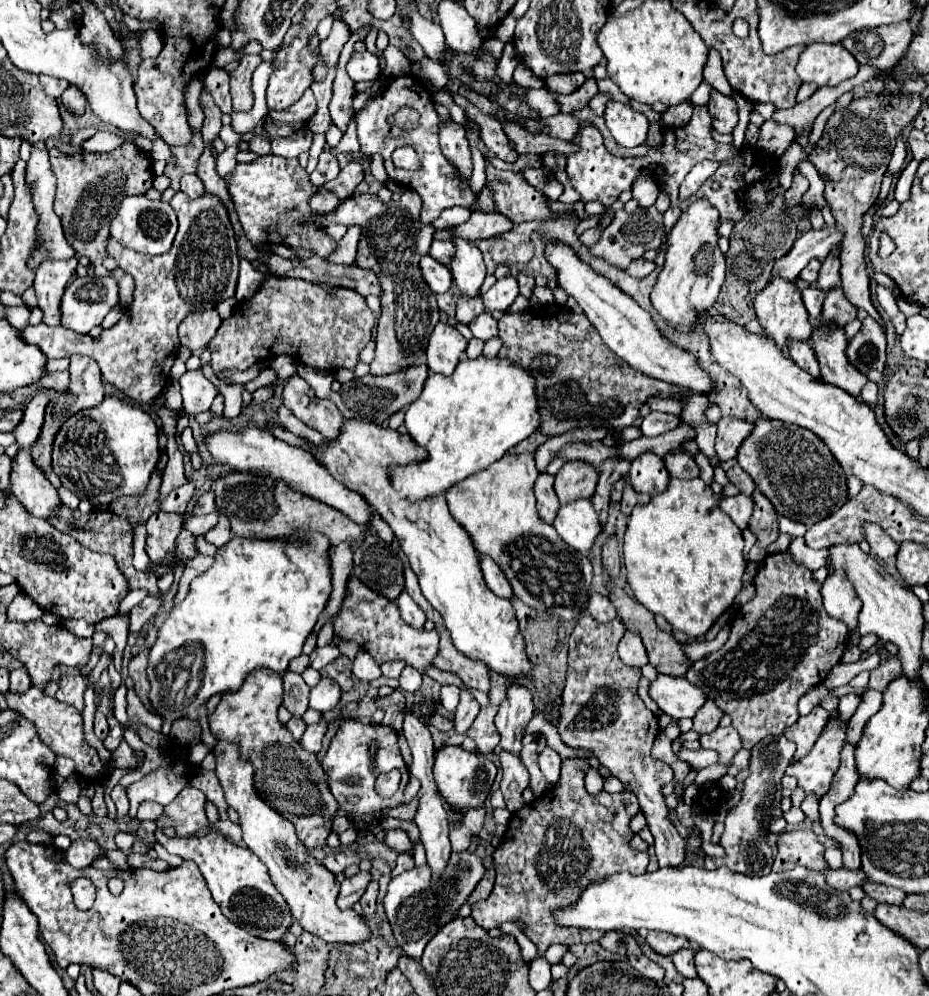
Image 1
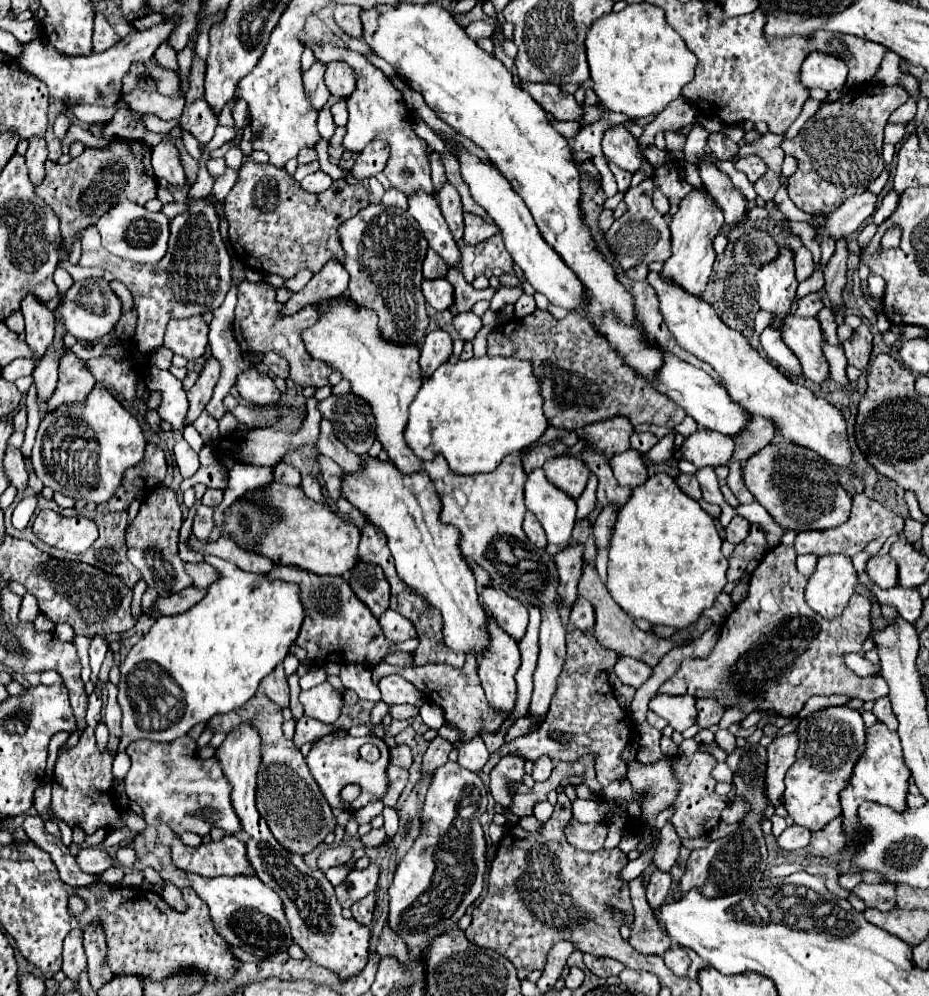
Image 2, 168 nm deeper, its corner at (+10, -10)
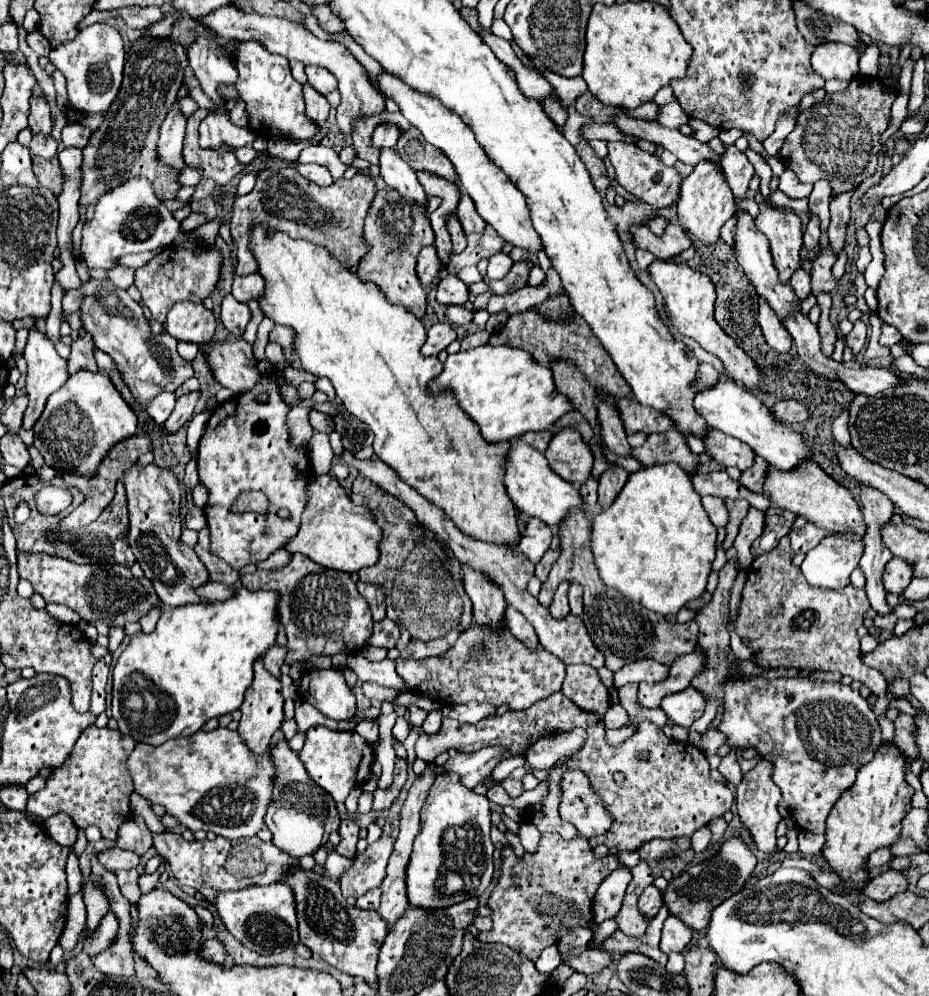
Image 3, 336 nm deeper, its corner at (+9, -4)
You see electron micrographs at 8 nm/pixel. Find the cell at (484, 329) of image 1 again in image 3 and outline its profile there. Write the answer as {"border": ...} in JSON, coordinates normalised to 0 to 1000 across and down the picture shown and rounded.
{"border":[[[482,307],[480,319],[482,319],[482,323],[487,323],[487,325],[504,327],[504,325],[508,323],[508,313],[504,313],[499,307]]]}

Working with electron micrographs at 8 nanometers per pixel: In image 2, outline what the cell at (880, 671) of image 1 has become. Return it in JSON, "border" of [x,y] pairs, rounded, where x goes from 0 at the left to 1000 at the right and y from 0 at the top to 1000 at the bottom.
{"border":[[[948,701],[948,703],[942,703],[942,711],[940,711],[940,717],[957,731],[957,733],[966,733],[966,721],[959,713],[959,707],[957,707],[957,701]]]}

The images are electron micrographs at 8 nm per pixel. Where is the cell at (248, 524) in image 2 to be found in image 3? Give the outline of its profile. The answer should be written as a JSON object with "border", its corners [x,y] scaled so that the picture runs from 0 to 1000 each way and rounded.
{"border":[[[349,476],[334,482],[329,518],[323,524],[321,536],[312,540],[306,550],[314,556],[323,554],[351,570],[379,576],[392,568],[400,568],[407,562],[407,544],[409,528],[400,522],[400,516],[388,508],[381,508],[366,484],[360,478]]]}

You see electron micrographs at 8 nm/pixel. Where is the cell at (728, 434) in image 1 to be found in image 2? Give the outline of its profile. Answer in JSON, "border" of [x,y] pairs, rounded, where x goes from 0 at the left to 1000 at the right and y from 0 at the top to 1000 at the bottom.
{"border":[[[813,418],[808,420],[806,430],[800,434],[800,438],[791,438],[791,450],[793,454],[789,456],[789,462],[798,462],[802,464],[804,460],[811,458],[811,454],[815,456],[815,452],[828,448],[832,444],[836,436],[834,426],[830,424],[830,420],[823,418]]]}

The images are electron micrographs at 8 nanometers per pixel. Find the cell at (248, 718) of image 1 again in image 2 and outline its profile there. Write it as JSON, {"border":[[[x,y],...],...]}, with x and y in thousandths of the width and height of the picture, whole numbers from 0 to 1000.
{"border":[[[277,699],[268,703],[268,707],[262,707],[259,711],[253,711],[242,719],[231,719],[223,731],[229,731],[229,735],[247,735],[257,725],[266,725],[266,723],[274,725],[274,731],[279,733],[283,743],[283,751],[281,751],[283,763],[277,779],[277,813],[290,827],[292,837],[298,839],[298,845],[307,853],[322,859],[333,857],[350,843],[354,835],[361,833],[363,823],[350,799],[346,797],[341,785],[337,783],[326,757],[322,755],[322,751],[318,751],[315,743],[309,743],[305,739],[302,711],[294,707],[287,699]]]}

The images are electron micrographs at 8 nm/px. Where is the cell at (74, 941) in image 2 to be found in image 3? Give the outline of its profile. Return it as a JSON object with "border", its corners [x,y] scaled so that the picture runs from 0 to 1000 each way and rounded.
{"border":[[[80,898],[75,900],[75,906],[73,906],[73,922],[71,922],[67,942],[65,942],[65,950],[69,954],[82,952],[82,948],[86,946],[90,928],[93,928],[93,910],[88,906],[88,898]]]}

